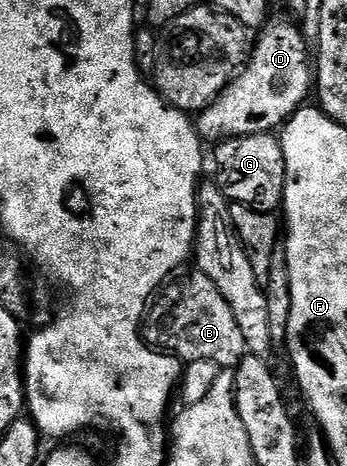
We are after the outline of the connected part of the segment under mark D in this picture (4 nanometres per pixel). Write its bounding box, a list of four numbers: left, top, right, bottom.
[195,20,314,142]

